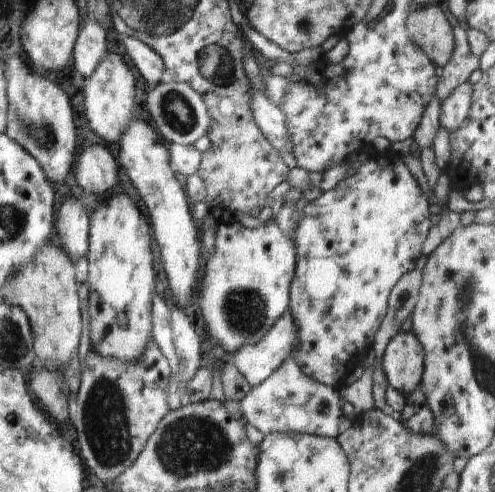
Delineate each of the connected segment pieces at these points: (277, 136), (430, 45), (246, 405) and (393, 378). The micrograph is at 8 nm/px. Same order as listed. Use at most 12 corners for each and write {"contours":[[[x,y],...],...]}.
{"contours":[[[252,87],[249,102],[266,140],[291,150],[283,110]],[[439,1],[412,8],[410,39],[436,67],[446,66],[455,36]],[[288,355],[241,400],[264,436],[338,439],[337,388],[304,375]],[[411,331],[383,342],[387,384],[410,394],[424,372],[424,349]]]}

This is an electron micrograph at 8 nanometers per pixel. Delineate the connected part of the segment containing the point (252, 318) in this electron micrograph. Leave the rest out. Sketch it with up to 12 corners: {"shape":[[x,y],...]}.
{"shape":[[219,224],[200,310],[226,357],[289,308],[294,241]]}

